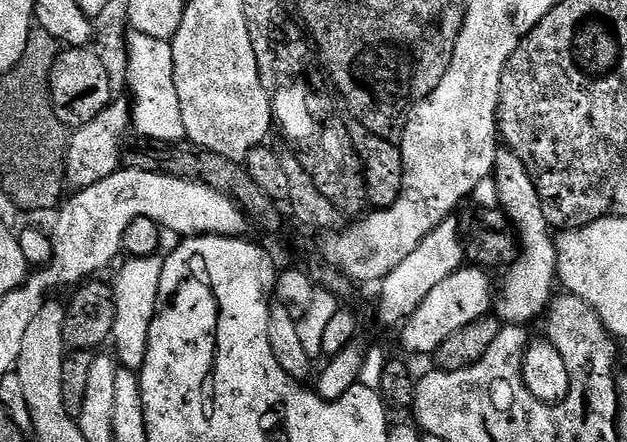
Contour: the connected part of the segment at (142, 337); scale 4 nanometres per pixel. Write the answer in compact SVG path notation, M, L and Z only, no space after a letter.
M152 256L146 258L130 257L129 263L117 274L117 279L112 279L113 303L115 304L115 324L113 325L112 345L117 345L115 358L126 370L140 372L147 360L147 340L149 329L153 323L153 317L157 311L157 297L159 296L159 280L163 276L164 261L160 257Z

